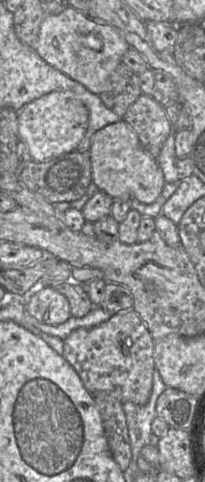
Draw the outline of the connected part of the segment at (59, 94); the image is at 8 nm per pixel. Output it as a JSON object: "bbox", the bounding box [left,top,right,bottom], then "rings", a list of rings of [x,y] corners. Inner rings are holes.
{"bbox":[18,91,89,162],"rings":[[[53,91],[29,102],[18,111],[19,138],[33,160],[44,162],[78,150],[88,121],[89,111],[77,95],[71,91]]]}

